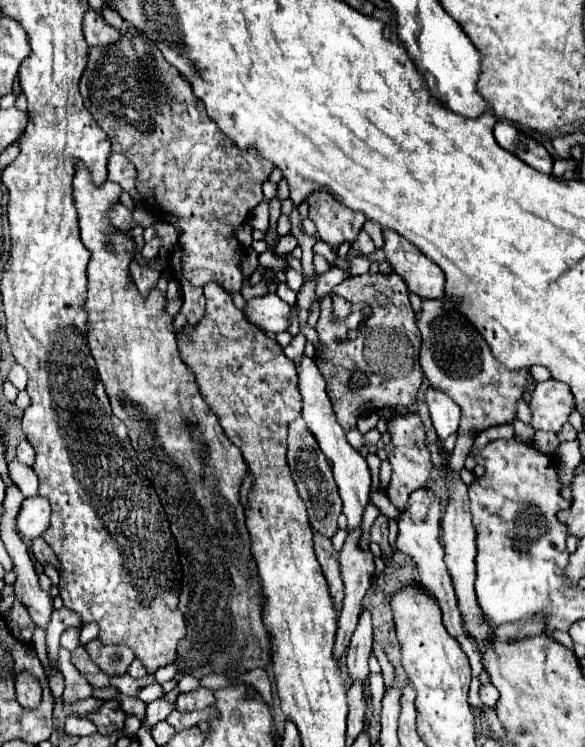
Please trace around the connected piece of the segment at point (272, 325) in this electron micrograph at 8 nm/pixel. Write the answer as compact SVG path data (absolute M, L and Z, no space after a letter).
M266 294L246 302L246 318L266 332L286 332L290 326L292 308L282 302L276 294Z

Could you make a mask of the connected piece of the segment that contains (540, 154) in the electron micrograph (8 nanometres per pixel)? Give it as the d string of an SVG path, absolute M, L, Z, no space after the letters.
M498 122L494 127L494 137L504 150L518 156L522 162L530 164L532 168L546 174L552 170L552 158L546 152L546 148L538 144L534 138L520 132L516 126L508 122Z

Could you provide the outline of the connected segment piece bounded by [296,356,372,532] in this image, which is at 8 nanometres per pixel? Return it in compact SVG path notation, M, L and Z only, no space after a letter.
M304 356L298 364L298 388L300 388L300 394L302 394L302 416L306 420L306 426L310 428L310 432L316 436L318 440L318 446L322 448L322 452L326 454L328 460L332 460L332 470L334 470L334 476L354 476L356 480L356 504L344 504L344 514L348 518L348 530L358 530L360 524L362 524L362 514L364 514L364 508L370 500L370 470L368 470L368 464L366 464L366 458L362 458L348 442L346 442L346 436L344 436L344 430L342 426L336 422L336 416L332 412L332 404L330 404L330 398L326 394L326 382L324 382L324 376L320 374L316 362L308 356Z

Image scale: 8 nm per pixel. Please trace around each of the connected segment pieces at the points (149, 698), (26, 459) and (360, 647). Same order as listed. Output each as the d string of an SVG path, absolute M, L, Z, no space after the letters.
M153 684L141 689L137 694L137 698L148 704L154 700L163 698L164 695L162 687L159 684Z
M20 440L20 444L16 446L16 460L26 466L34 464L34 448L30 446L28 440Z
M362 610L347 650L346 666L352 680L362 680L364 684L368 682L370 654L372 654L372 620L370 620L370 612Z

